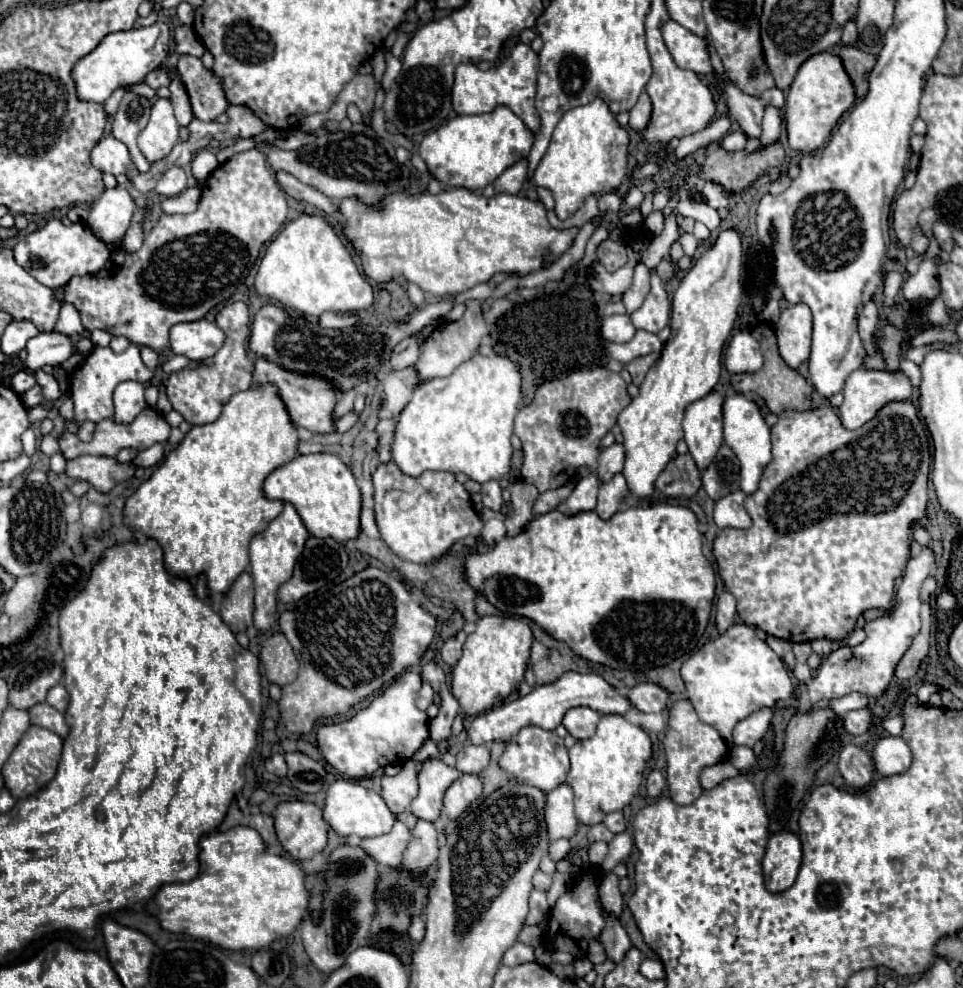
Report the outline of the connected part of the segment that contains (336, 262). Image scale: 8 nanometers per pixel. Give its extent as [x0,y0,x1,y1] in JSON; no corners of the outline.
[254,215,374,317]

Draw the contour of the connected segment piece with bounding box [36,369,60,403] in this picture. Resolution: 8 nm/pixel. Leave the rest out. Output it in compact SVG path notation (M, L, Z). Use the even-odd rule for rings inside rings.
M42 369L36 373L36 383L42 387L42 393L50 403L54 403L60 397L60 389L58 389L56 379L52 375L46 375Z

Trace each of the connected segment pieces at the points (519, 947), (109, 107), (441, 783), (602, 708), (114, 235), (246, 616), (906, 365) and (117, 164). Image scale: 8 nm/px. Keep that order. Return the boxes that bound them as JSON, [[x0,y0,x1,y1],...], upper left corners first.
[[502,941,534,965],[104,89,124,117],[412,759,460,821],[466,671,630,745],[88,187,136,243],[220,573,254,633],[900,359,920,387],[92,135,132,175]]

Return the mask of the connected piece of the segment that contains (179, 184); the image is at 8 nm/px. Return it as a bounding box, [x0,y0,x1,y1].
[156,167,188,197]

